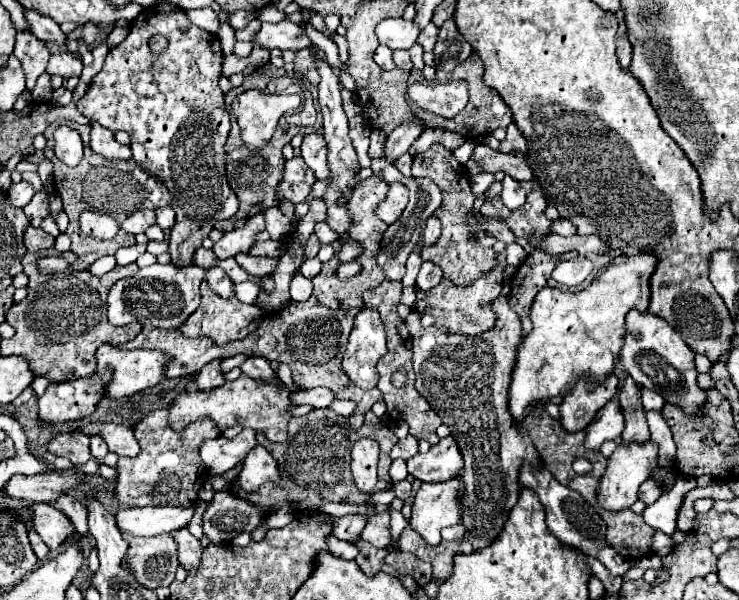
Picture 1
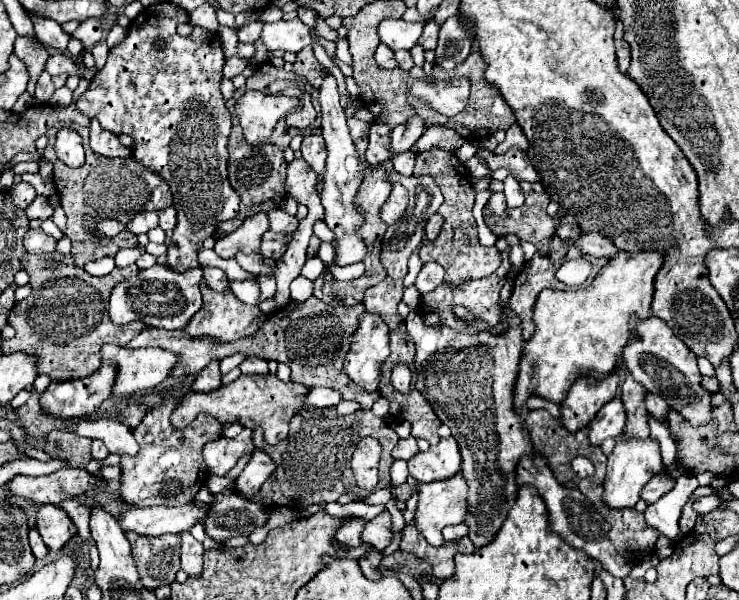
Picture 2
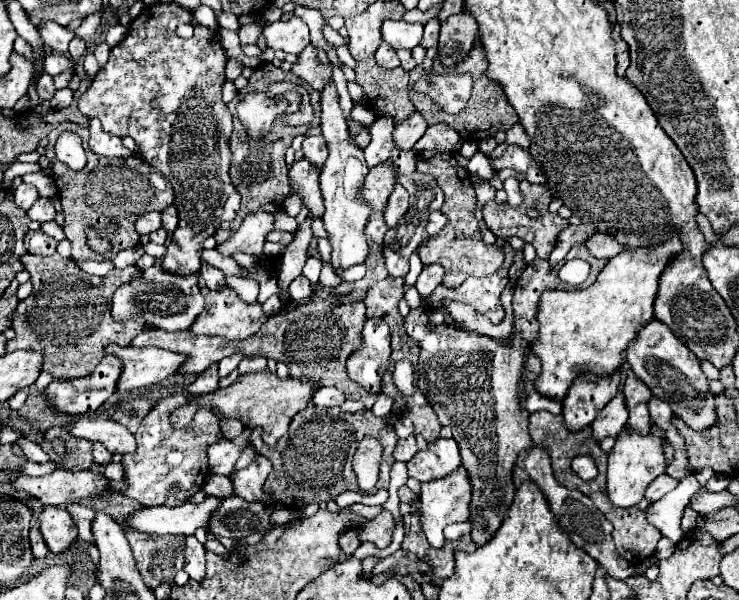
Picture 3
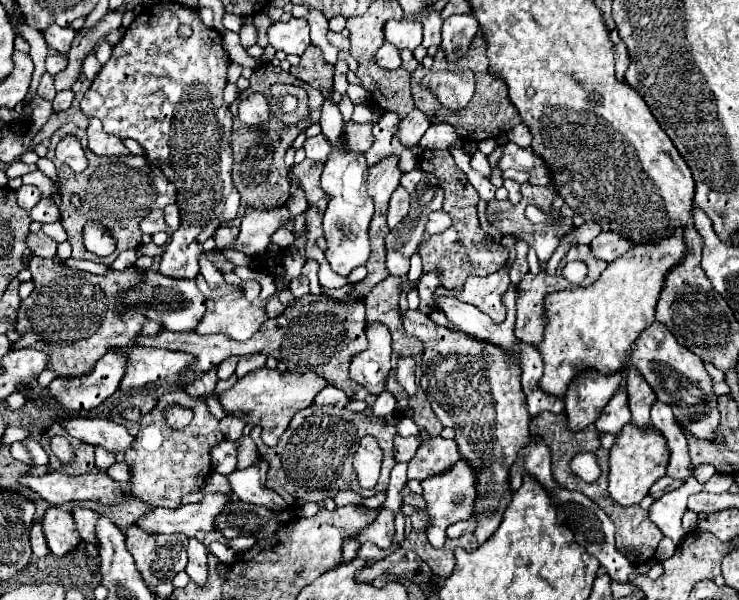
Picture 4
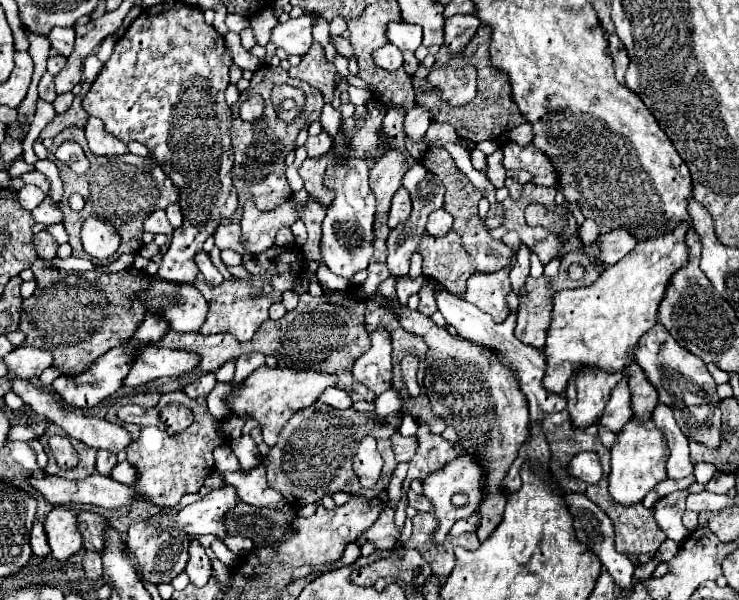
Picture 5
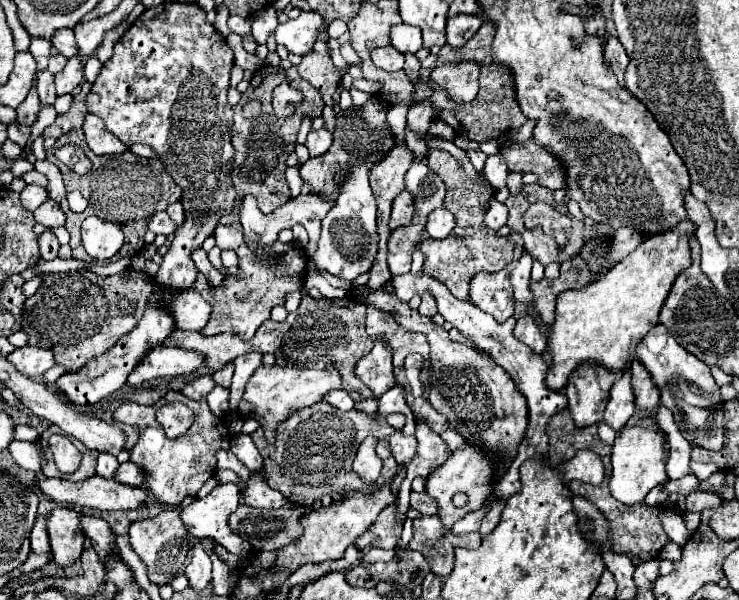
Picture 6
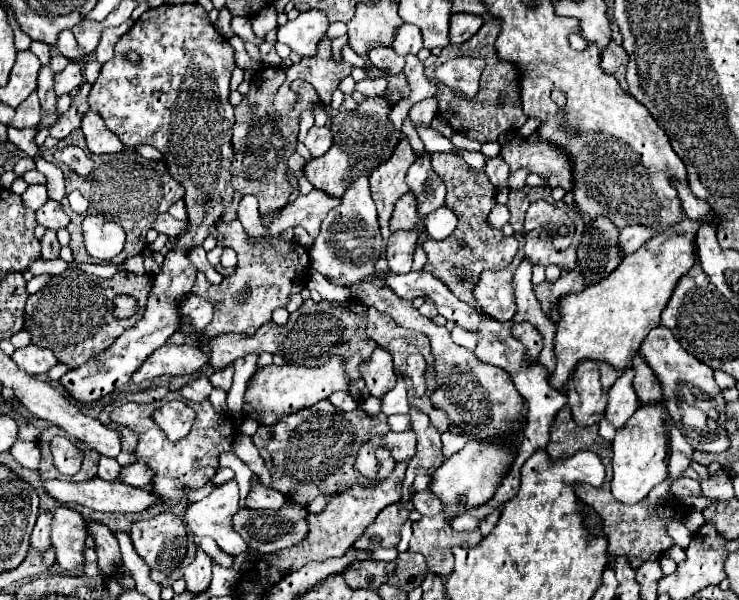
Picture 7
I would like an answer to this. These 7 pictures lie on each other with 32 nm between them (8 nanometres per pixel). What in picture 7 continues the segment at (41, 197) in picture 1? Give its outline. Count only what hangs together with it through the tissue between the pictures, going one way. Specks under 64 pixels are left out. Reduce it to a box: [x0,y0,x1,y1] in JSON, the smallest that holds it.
[36,200,68,230]

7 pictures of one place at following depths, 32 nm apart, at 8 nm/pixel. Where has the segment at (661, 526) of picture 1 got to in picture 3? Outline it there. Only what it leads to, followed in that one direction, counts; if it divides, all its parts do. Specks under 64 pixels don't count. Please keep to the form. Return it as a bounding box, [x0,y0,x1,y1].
[646,474,702,544]

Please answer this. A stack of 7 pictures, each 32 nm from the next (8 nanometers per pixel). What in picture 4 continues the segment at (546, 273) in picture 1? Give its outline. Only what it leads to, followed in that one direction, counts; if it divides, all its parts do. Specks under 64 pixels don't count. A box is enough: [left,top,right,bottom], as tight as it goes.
[516,264,572,344]

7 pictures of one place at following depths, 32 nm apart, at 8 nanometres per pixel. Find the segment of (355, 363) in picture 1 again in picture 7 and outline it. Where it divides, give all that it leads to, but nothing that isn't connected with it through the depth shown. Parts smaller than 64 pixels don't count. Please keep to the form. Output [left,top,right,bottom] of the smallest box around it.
[360,346,396,398]

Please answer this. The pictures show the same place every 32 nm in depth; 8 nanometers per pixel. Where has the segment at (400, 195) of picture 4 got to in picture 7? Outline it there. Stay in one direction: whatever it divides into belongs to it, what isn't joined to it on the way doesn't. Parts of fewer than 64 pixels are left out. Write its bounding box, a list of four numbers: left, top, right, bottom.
[390,192,420,230]

